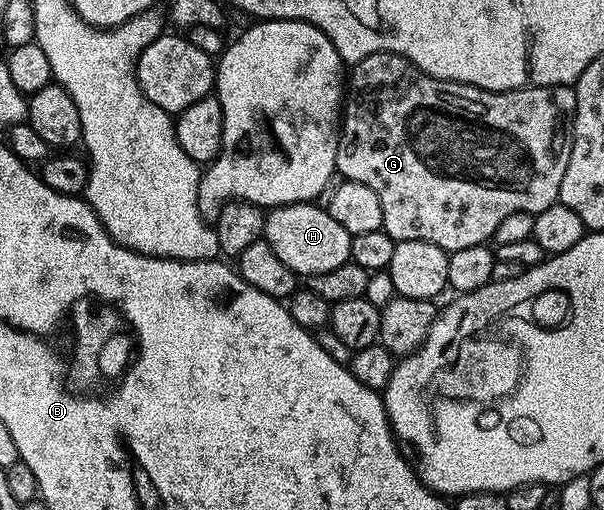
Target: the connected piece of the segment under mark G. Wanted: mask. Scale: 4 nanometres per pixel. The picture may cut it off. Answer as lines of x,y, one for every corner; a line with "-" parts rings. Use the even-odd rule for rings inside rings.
375,53
366,59
355,62
346,77
346,92
344,95
342,120
340,122
340,142
338,143
338,155
336,156
336,173
345,181
366,183
366,187
370,187
370,191
374,191
374,195
378,195
378,203
382,203
383,230
385,233
390,234
395,241
425,241
426,243
434,243
438,247
442,247
445,253
450,254
454,251
462,251
462,247
474,247
475,245
491,242
498,231
498,223
502,223
502,219
506,219
506,215
514,215
515,213
535,215
546,211
546,207
557,204
560,188
562,187
562,175
566,175
566,167
570,163
570,151
572,150
570,134
575,116
576,91
572,85
530,85
522,89
507,89
501,93
495,93
489,89
479,89
476,85
463,85
457,81
443,81
437,77
431,77
428,73
423,73
417,65
411,65
405,57
400,57
396,53

